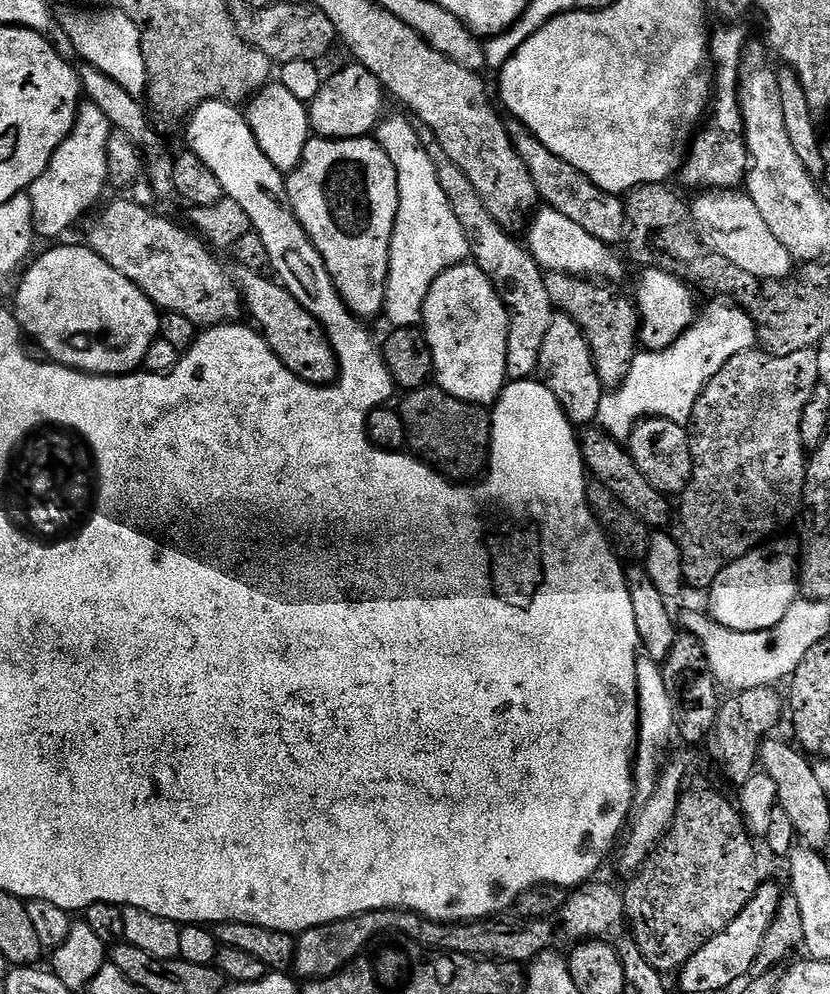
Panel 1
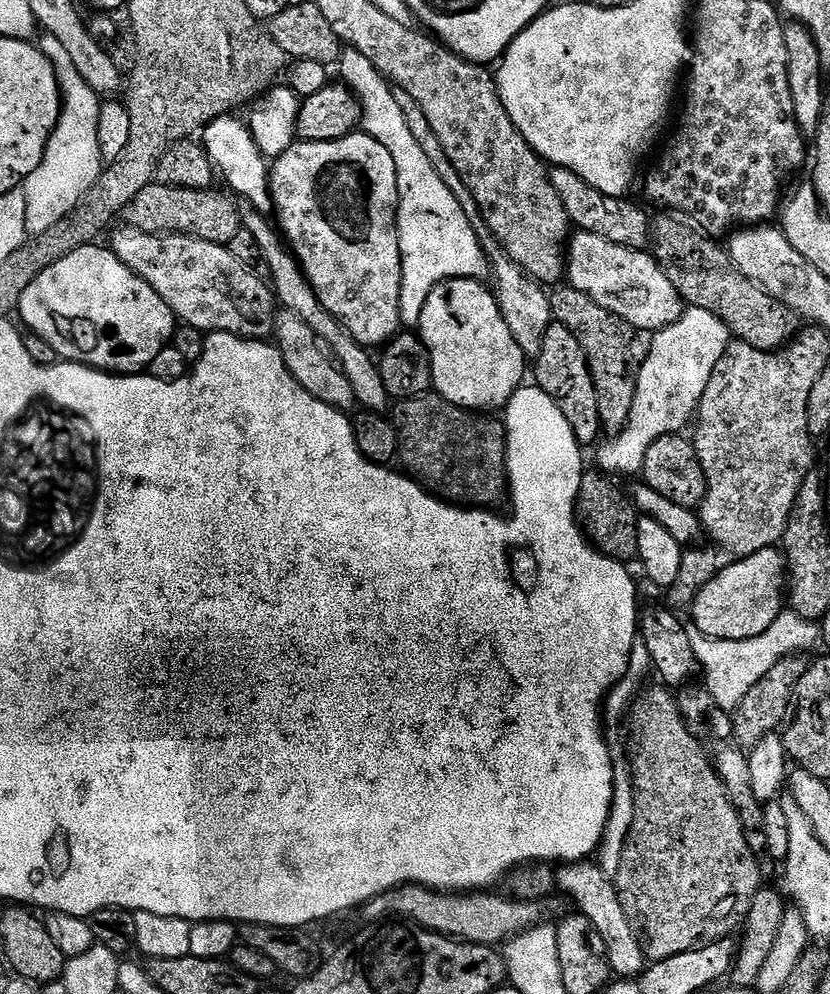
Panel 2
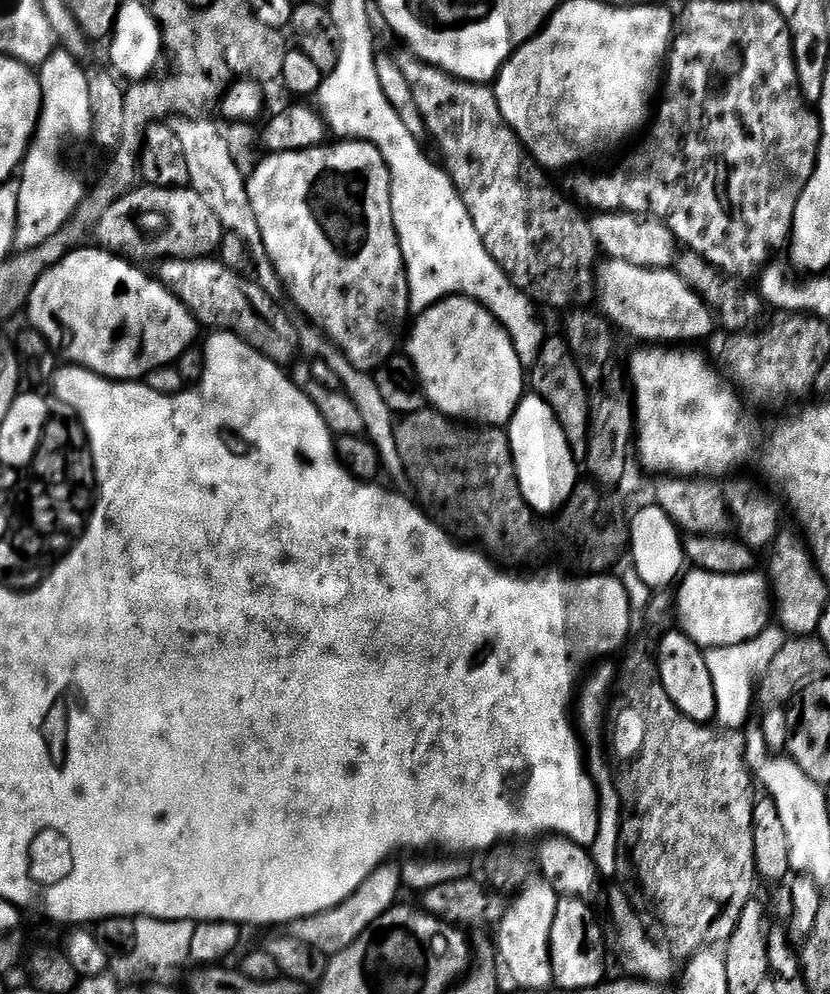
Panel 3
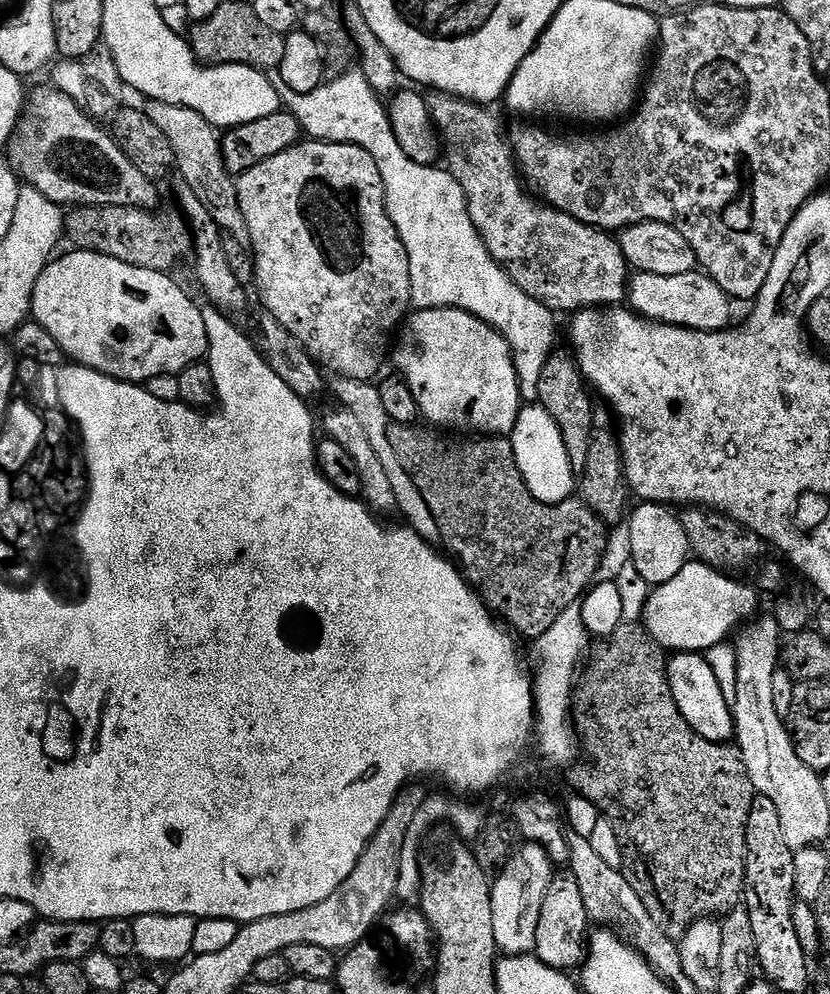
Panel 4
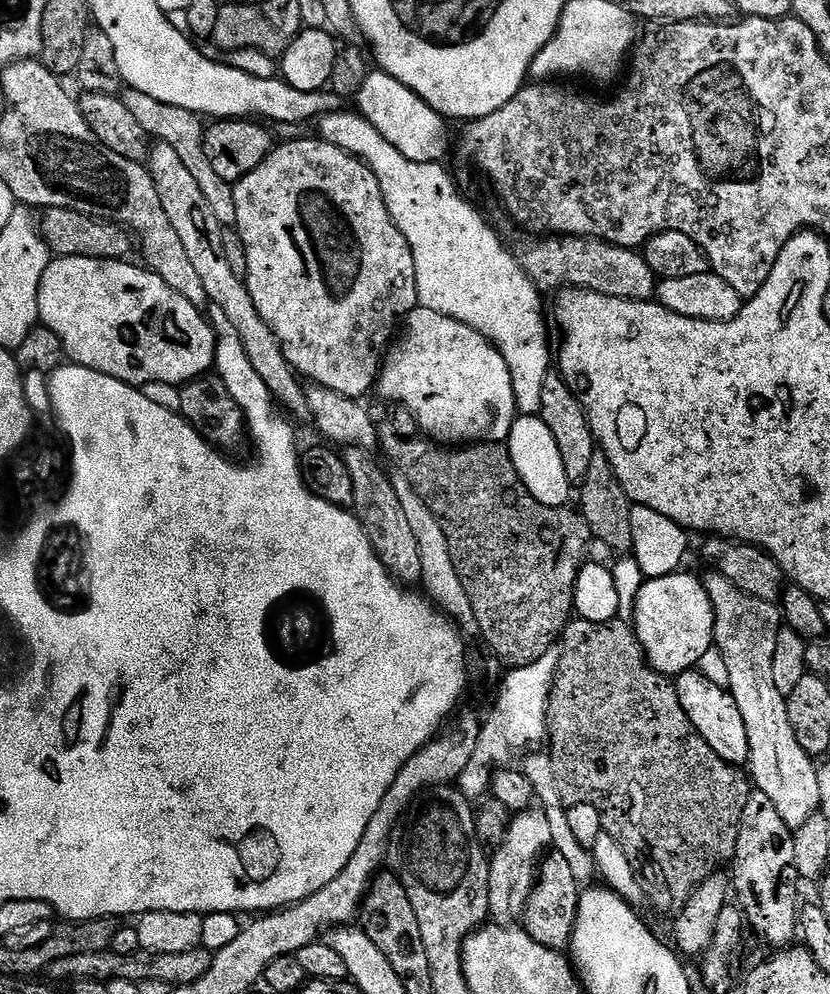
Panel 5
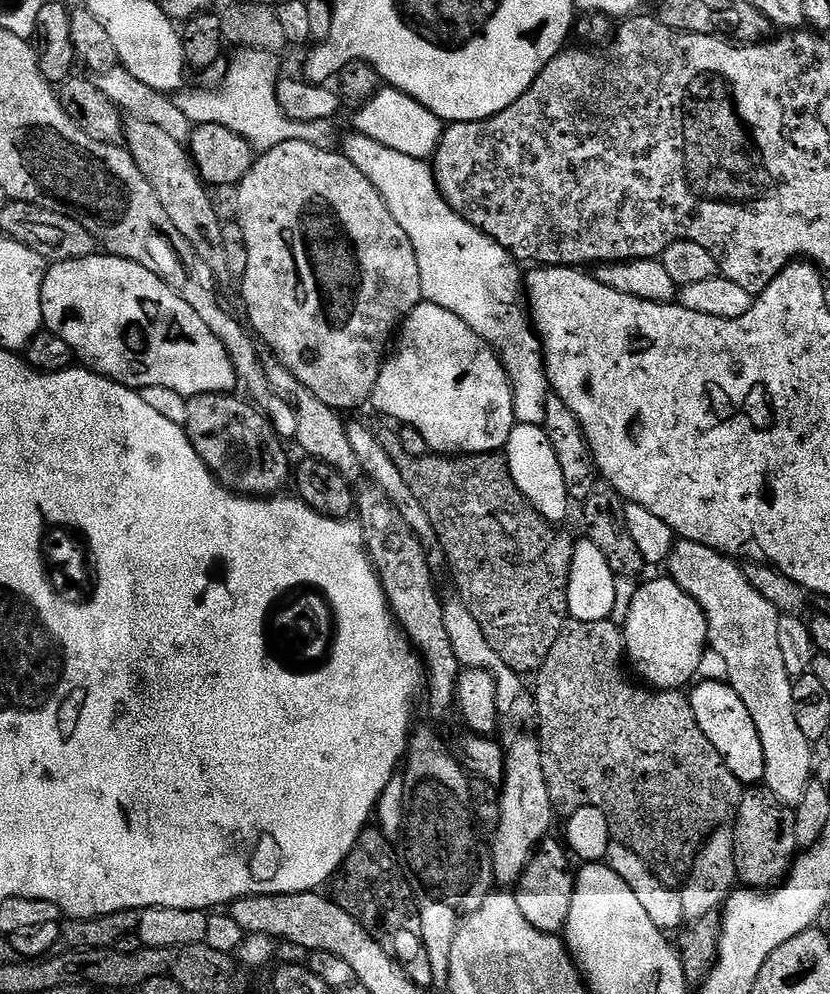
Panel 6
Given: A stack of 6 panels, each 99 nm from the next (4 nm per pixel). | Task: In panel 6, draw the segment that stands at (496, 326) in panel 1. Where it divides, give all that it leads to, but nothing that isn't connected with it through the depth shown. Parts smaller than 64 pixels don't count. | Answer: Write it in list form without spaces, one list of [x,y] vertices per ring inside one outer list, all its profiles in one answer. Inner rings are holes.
[[[421,302],[404,319],[394,348],[397,352],[393,351],[380,365],[378,382],[372,391],[371,403],[376,404],[382,415],[396,420],[397,425],[405,424],[418,430],[418,434],[426,438],[429,449],[436,454],[459,458],[500,452],[505,447],[512,428],[517,425],[508,375],[500,365],[496,350],[478,338],[458,314],[450,314],[450,310],[442,310],[442,306]]]

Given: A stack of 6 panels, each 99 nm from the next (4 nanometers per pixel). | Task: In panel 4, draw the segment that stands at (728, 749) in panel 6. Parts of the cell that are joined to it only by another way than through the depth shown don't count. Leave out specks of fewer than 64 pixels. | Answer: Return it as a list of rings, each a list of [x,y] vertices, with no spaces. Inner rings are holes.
[[[699,652],[675,653],[668,661],[668,681],[674,702],[678,702],[678,710],[682,710],[682,718],[686,718],[686,722],[690,722],[702,738],[715,744],[726,744],[735,737],[736,720],[732,716],[732,704],[722,695],[722,686],[718,686],[718,678],[714,678],[714,670],[710,670],[707,655]]]

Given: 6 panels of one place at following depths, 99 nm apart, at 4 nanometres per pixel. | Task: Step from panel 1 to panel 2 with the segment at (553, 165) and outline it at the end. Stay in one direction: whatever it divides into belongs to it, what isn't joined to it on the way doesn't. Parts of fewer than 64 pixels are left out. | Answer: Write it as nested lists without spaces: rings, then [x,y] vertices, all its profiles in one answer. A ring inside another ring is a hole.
[[[553,167],[549,171],[551,184],[562,198],[567,217],[589,235],[603,238],[610,244],[622,245],[629,251],[643,251],[652,238],[652,222],[647,214],[630,200],[620,201],[617,197],[606,197],[590,186],[584,179],[565,168]]]

